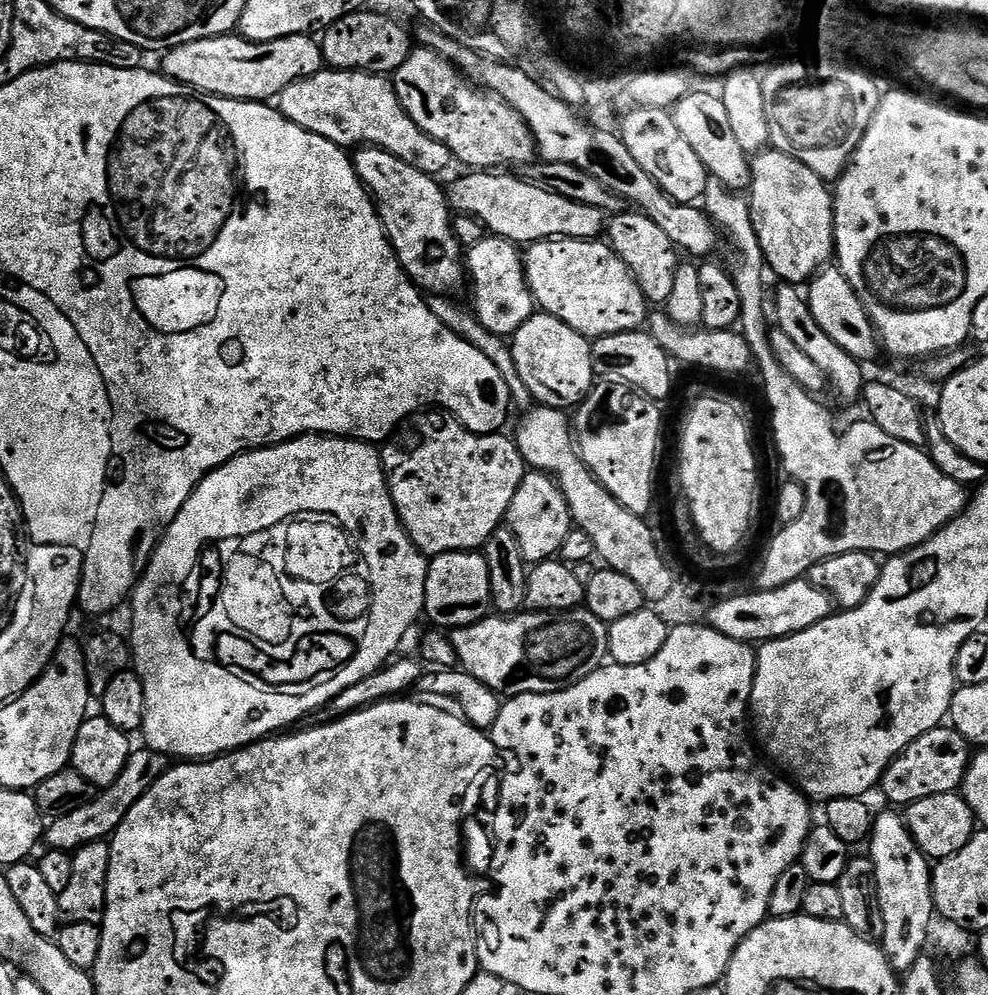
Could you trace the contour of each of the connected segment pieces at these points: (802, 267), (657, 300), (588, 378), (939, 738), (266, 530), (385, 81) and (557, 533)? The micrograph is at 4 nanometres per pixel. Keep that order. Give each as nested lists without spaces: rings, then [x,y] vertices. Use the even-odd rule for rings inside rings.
[[[765,150],[751,161],[751,165],[752,221],[767,267],[771,271],[773,268],[781,276],[781,281],[803,285],[834,256],[836,210],[833,193],[826,181],[810,170],[810,166],[802,166],[798,158],[790,158],[784,152]]]
[[[625,210],[607,221],[606,240],[617,258],[631,270],[647,300],[656,306],[667,305],[674,286],[674,274],[682,263],[676,244],[670,242],[670,237],[655,222],[650,222],[643,212]]]
[[[533,314],[510,338],[512,364],[541,405],[561,410],[575,409],[594,387],[592,345],[589,337],[578,334],[566,322],[547,314]]]
[[[951,726],[935,728],[922,734],[922,738],[914,741],[885,770],[882,781],[884,796],[892,803],[889,805],[907,806],[922,798],[930,798],[934,794],[956,792],[963,785],[969,763],[970,745],[965,736]]]
[[[319,434],[298,436],[285,444],[249,450],[209,472],[190,494],[148,562],[149,573],[160,576],[163,572],[176,572],[176,576],[162,577],[156,584],[157,590],[164,592],[160,604],[148,596],[142,597],[132,620],[130,652],[134,657],[135,671],[146,690],[143,743],[169,758],[180,756],[176,758],[184,762],[203,762],[291,729],[296,726],[291,724],[298,723],[303,716],[304,719],[311,717],[323,704],[330,702],[330,698],[342,694],[346,686],[362,682],[362,678],[380,671],[386,662],[393,659],[392,651],[403,642],[412,623],[421,619],[428,566],[424,553],[413,546],[412,539],[400,524],[400,515],[388,489],[381,453],[365,441]],[[208,540],[220,540],[220,544],[224,544],[224,548],[220,548],[220,560],[224,560],[224,564],[216,564],[214,568],[220,568],[220,572],[212,572],[212,576],[204,576],[204,564],[200,564],[200,560],[204,560],[200,548],[208,548]],[[256,552],[260,552],[260,572],[264,572],[264,580],[256,580]],[[204,580],[220,580],[220,592],[212,592]]]
[[[321,70],[318,74],[304,76],[301,80],[286,86],[286,90],[282,90],[279,94],[278,110],[290,122],[302,126],[307,132],[313,132],[330,142],[339,144],[345,150],[356,150],[361,146],[381,148],[394,154],[394,158],[402,158],[406,166],[414,166],[414,170],[422,170],[422,174],[433,178],[439,177],[439,172],[446,171],[451,164],[454,164],[450,149],[442,142],[427,136],[416,125],[414,118],[406,114],[396,93],[395,83],[388,76],[375,76],[372,72]]]
[[[525,471],[518,486],[518,494],[514,494],[514,502],[508,508],[506,527],[512,531],[514,538],[518,538],[522,558],[529,566],[540,564],[543,560],[551,560],[559,553],[560,547],[572,533],[574,521],[562,490],[548,473]]]

